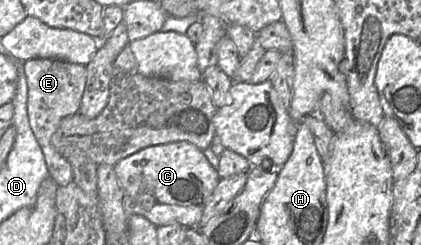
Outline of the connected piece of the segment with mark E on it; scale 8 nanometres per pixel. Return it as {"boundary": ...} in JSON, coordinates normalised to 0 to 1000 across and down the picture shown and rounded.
{"boundary":[[[78,237],[55,253],[64,327],[64,465],[71,518],[102,620],[116,718],[140,763],[173,735],[164,661],[128,604],[124,555],[150,482],[185,461],[204,339],[204,273],[128,237]]]}

